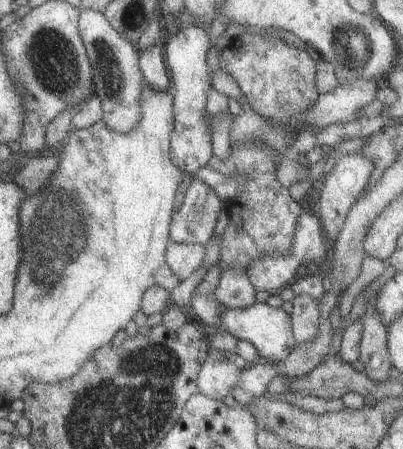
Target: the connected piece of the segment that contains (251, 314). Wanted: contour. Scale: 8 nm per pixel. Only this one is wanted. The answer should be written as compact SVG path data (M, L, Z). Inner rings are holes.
M255 303L244 309L228 309L221 317L221 328L236 339L246 340L258 351L258 355L269 363L281 364L297 344L291 330L291 317L281 308Z

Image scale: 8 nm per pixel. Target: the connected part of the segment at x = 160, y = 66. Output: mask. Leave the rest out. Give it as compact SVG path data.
M154 44L146 48L144 52L139 51L138 67L146 84L155 89L170 89L171 79L168 78L166 70L165 48L160 44Z

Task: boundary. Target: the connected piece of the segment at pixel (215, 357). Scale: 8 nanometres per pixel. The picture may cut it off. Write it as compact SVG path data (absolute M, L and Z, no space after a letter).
M211 348L198 373L199 392L222 401L238 383L241 374L241 370L235 364L236 357L232 351Z

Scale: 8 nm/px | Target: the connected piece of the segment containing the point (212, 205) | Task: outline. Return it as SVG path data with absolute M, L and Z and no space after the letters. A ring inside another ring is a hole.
M192 179L180 208L172 215L170 240L205 246L214 234L224 202L210 186Z

